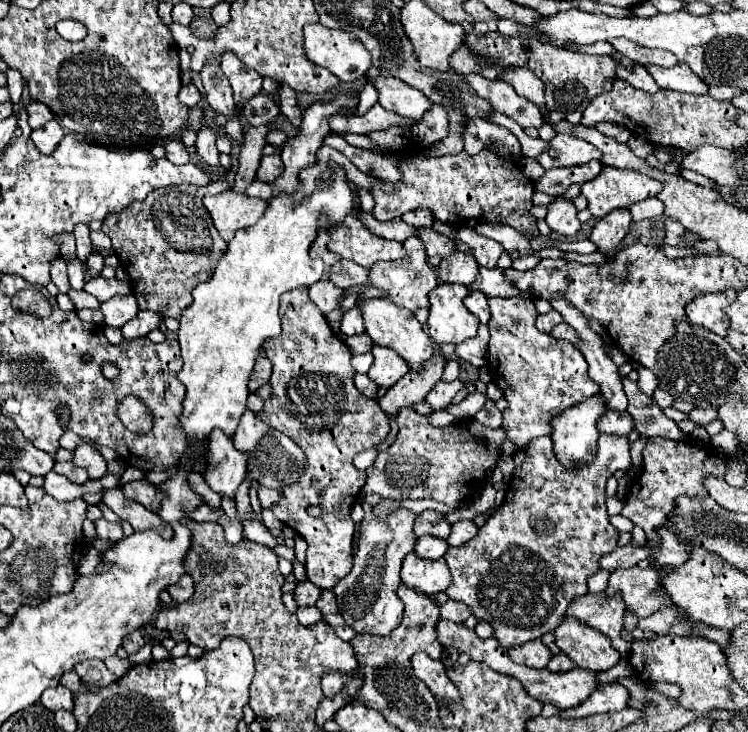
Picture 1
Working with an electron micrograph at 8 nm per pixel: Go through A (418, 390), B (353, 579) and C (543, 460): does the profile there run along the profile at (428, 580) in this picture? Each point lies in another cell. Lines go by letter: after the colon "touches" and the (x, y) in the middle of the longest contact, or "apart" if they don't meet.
A: apart
B: touches (401, 565)
C: touches (449, 571)

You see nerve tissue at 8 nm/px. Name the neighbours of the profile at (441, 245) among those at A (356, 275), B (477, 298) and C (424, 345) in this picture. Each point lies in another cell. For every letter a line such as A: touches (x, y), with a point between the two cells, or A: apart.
A: apart
B: apart
C: apart

